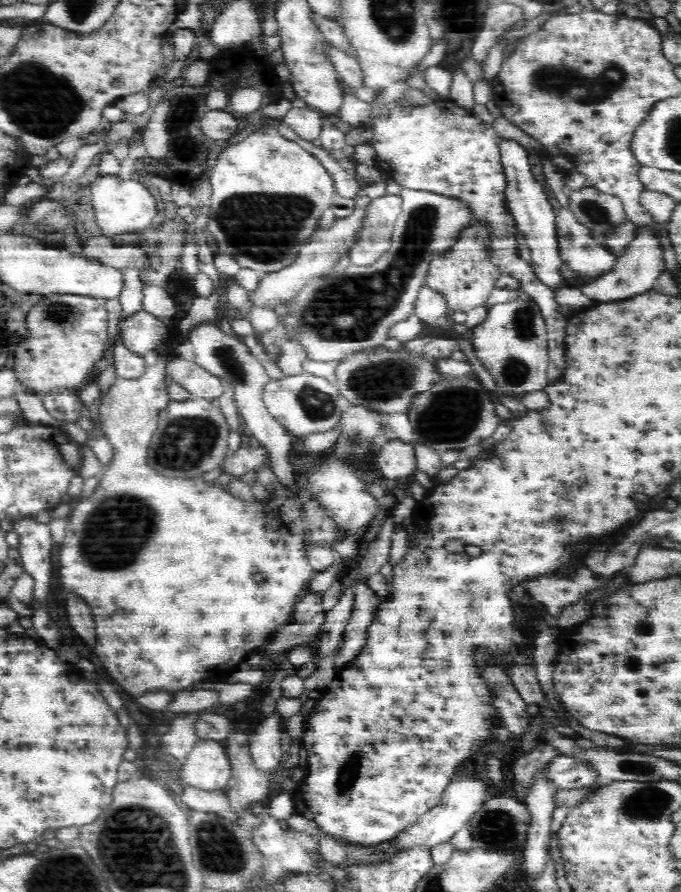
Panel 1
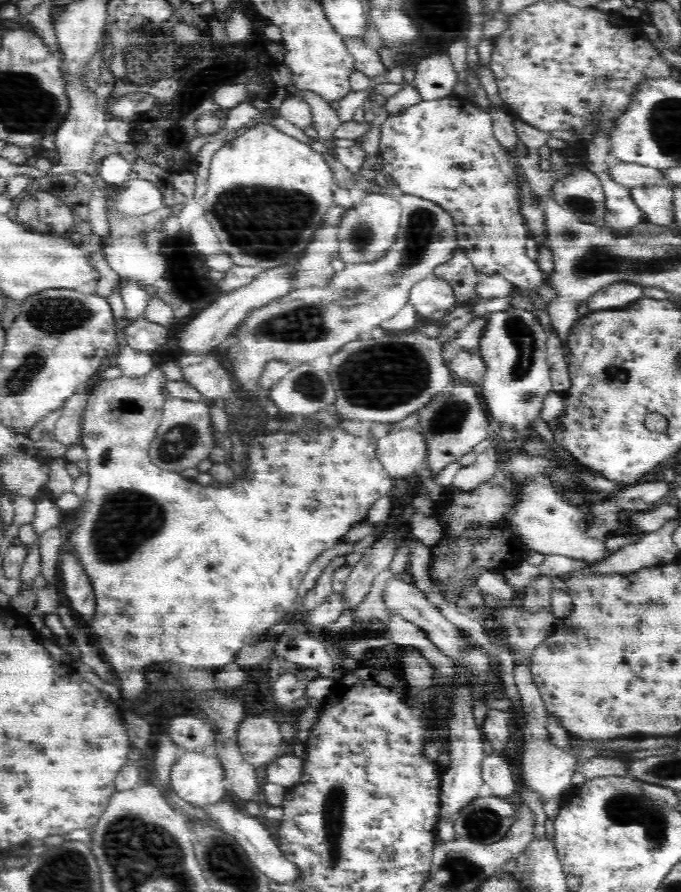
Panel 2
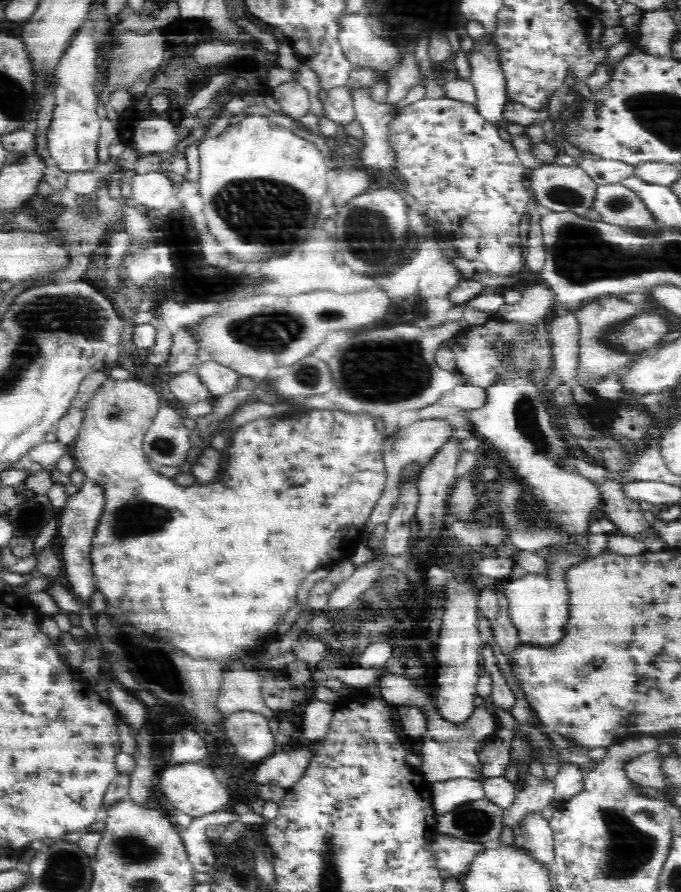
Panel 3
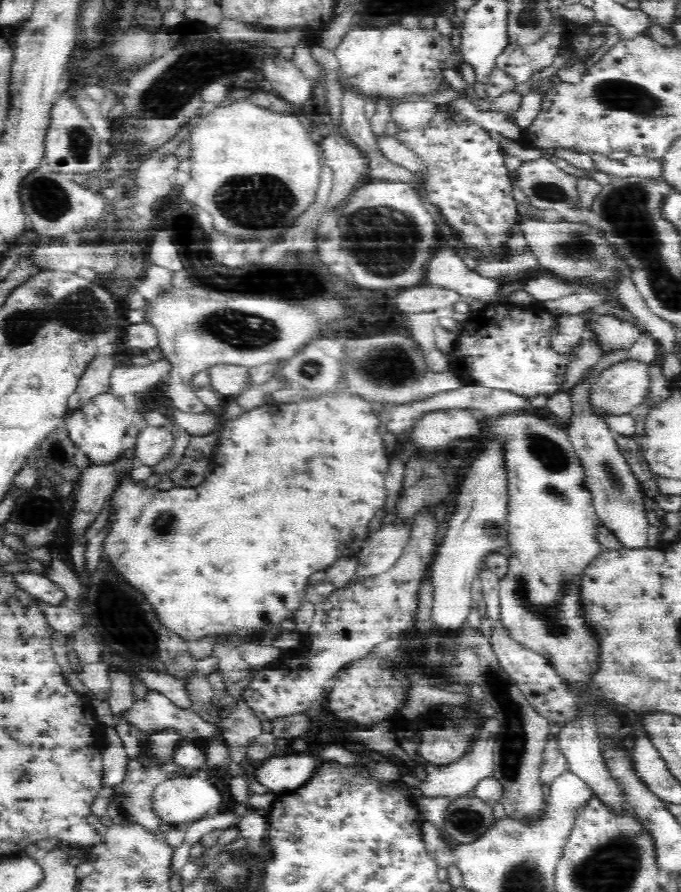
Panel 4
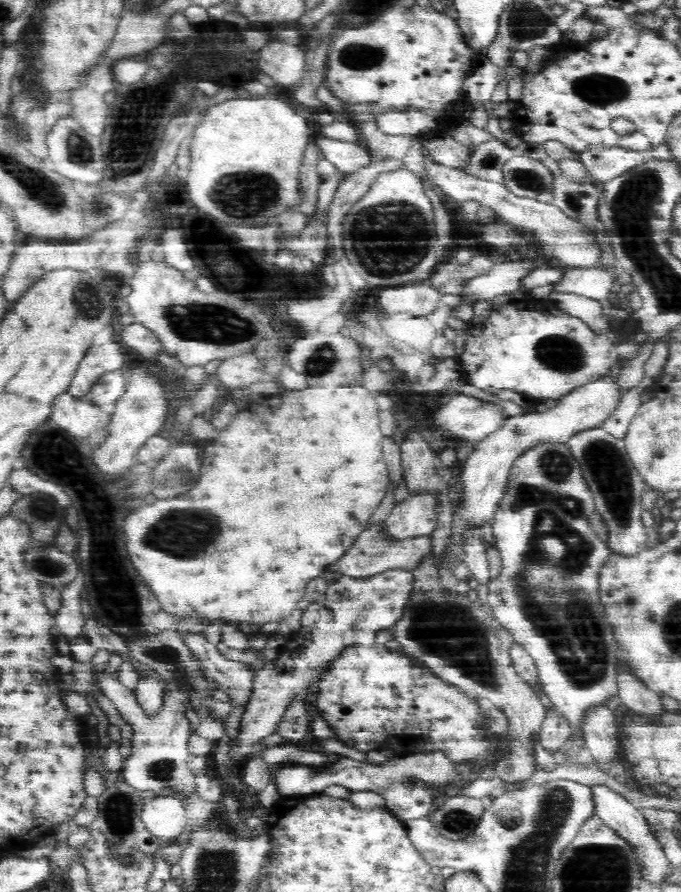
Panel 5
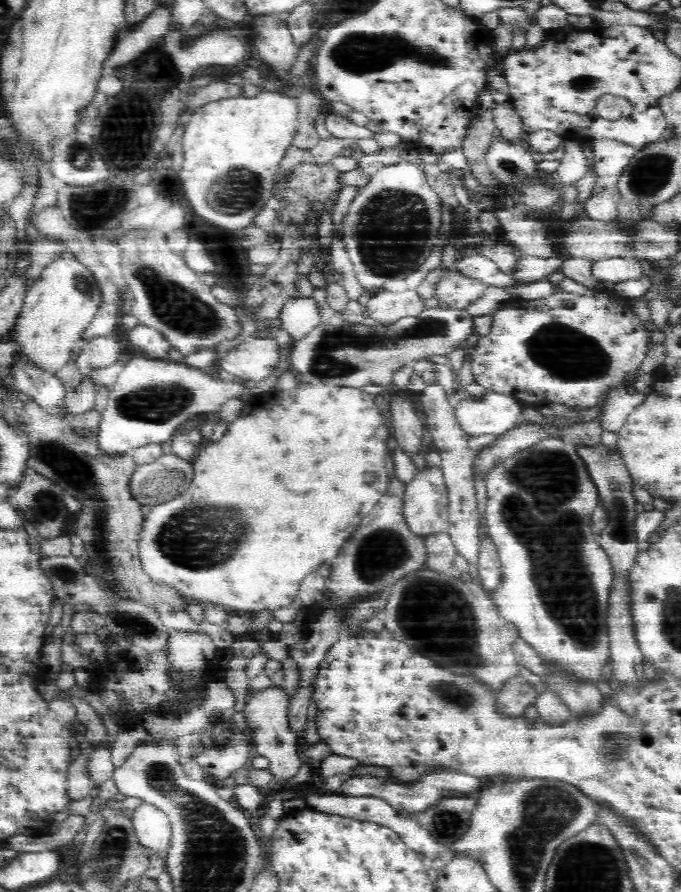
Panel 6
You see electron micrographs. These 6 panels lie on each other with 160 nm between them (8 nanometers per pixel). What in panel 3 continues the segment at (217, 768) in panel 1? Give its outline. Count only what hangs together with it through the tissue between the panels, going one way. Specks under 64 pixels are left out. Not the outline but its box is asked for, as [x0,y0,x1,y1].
[159,765,230,818]

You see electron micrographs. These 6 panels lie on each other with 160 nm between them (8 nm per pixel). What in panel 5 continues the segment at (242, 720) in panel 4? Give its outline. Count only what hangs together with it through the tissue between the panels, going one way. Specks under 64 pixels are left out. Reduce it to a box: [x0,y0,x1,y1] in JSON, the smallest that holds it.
[182,632,258,707]

